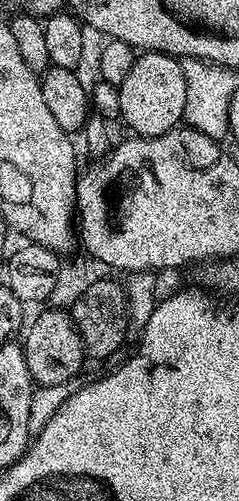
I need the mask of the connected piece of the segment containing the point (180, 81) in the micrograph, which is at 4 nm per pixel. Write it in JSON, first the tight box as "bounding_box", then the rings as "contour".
{"bounding_box":[120,51,186,137],"contour":[[[144,51],[139,54],[130,67],[130,75],[120,87],[122,99],[122,121],[132,128],[137,137],[157,137],[173,132],[184,120],[186,107],[186,75],[182,75],[182,67],[177,58],[166,53]]]}

